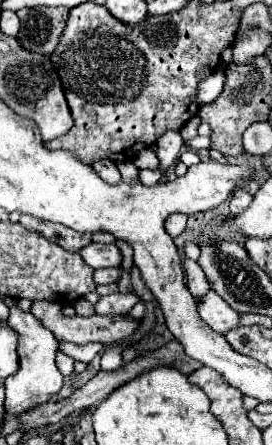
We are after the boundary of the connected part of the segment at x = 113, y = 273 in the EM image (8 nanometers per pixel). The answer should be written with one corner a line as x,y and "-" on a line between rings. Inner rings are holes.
99,268
93,272
93,282
95,284
111,284
117,282
121,276
121,268

